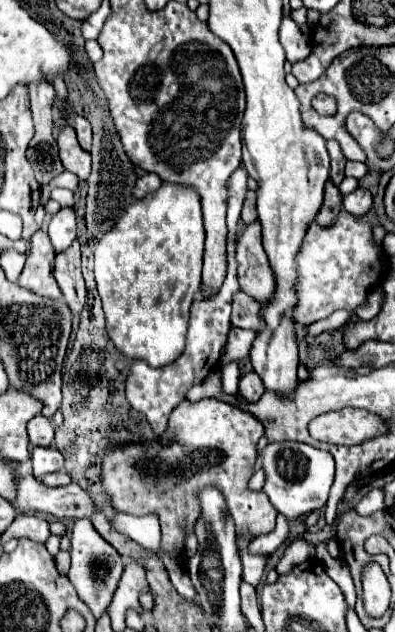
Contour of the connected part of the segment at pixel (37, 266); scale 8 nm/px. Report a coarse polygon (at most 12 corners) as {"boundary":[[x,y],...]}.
{"boundary":[[47,233],[31,237],[31,251],[17,283],[59,299],[53,279],[55,253]]}

